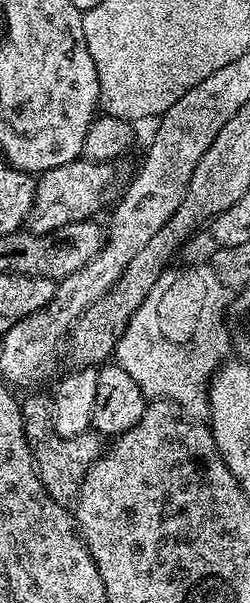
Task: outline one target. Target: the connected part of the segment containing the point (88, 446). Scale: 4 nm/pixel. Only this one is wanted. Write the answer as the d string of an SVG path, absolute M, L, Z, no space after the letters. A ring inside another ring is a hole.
M47 395L40 396L37 400L27 401L25 399L21 403L20 413L36 476L42 482L46 494L50 494L50 498L54 498L54 502L65 506L71 505L80 494L80 484L84 481L80 474L87 472L84 469L86 462L90 458L94 458L94 454L101 456L104 452L105 437L95 430L89 430L74 438L68 438L68 450L66 450L66 438L62 438L52 429L52 402ZM62 450L68 452L68 456L62 456Z

